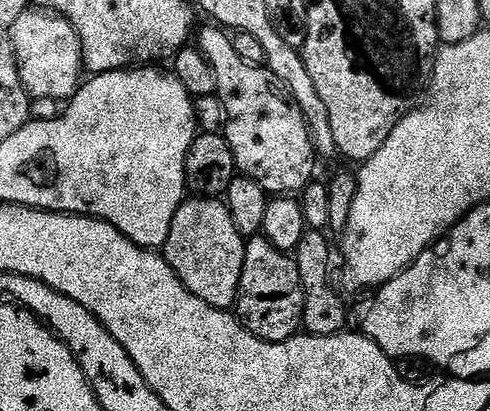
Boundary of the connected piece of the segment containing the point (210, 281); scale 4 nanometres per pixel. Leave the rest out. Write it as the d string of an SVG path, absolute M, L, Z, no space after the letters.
M190 196L183 201L172 220L164 257L192 296L200 296L204 304L212 304L217 310L230 310L238 300L246 243L247 239L236 228L225 201Z

